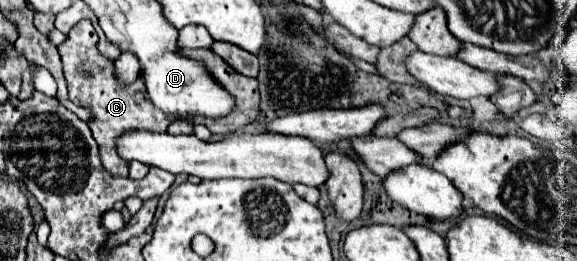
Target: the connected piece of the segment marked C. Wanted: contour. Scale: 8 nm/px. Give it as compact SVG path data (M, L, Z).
M85 18L71 28L71 32L67 34L67 40L59 46L59 56L63 60L63 72L65 72L65 80L69 86L71 102L79 104L83 108L89 108L95 116L89 122L89 128L93 132L95 142L99 144L99 154L101 154L103 166L107 170L111 170L113 174L127 176L129 164L123 162L123 158L119 158L115 154L115 138L119 138L119 134L123 134L123 130L131 130L131 128L165 132L173 120L171 120L171 116L161 112L149 100L145 82L141 76L127 86L115 78L115 64L113 64L113 60L99 54L97 42L99 42L99 36L97 36L91 20Z

